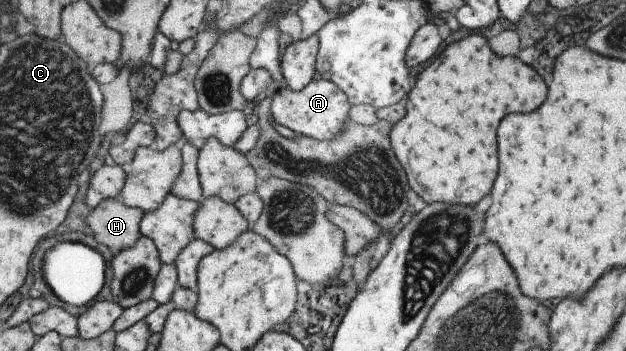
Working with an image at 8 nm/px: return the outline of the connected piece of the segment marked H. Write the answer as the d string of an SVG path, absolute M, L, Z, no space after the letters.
M118 197L102 199L85 217L93 239L109 249L127 249L140 235L139 222L142 218L139 208L130 208Z

